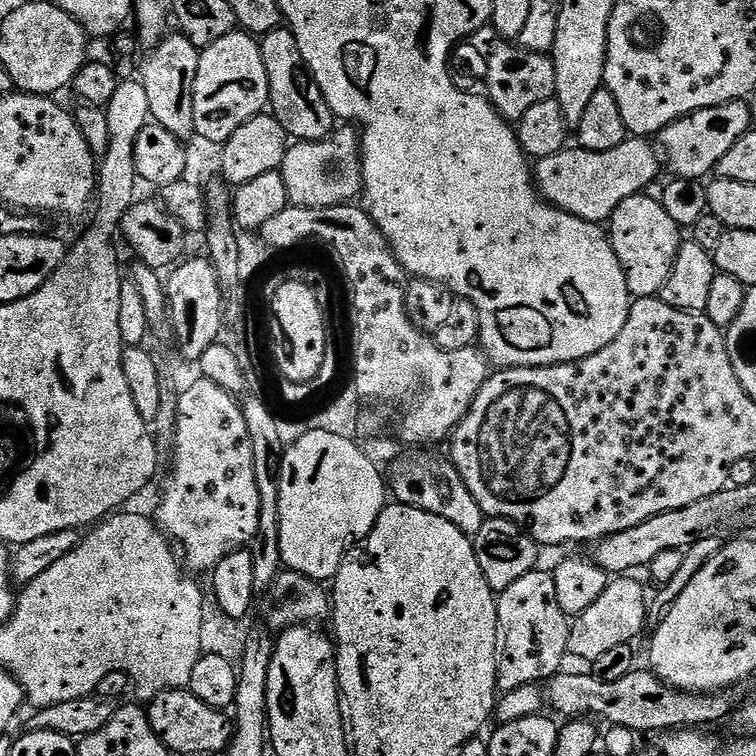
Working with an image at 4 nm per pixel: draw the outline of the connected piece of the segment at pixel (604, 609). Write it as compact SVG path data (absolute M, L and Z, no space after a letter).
M632 578L609 579L606 590L602 590L598 602L590 606L582 615L571 621L568 630L568 651L580 660L591 662L602 658L609 650L632 644L635 636L644 628L648 620L648 600L644 597L644 588Z

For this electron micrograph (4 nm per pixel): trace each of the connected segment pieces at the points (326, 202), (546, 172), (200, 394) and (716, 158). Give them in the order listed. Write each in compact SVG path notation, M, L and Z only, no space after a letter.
M340 126L325 140L293 143L278 170L282 174L282 182L286 182L289 205L329 208L355 201L364 186L360 132L352 126Z
M629 138L622 142L622 146L614 146L614 150L601 152L591 152L579 146L566 146L558 154L550 154L550 158L535 161L534 183L540 195L554 207L566 210L591 224L603 225L611 220L612 212L618 210L618 206L622 206L626 198L634 198L651 189L648 187L655 182L660 168L662 172L661 157L658 155L657 145L651 139Z
M196 378L196 381L189 388L187 385L181 391L180 401L178 402L176 446L171 456L170 468L172 468L172 473L169 474L168 481L164 484L164 501L161 502L160 509L154 512L154 519L160 525L160 531L168 537L173 545L178 546L183 567L189 573L211 573L212 569L218 566L218 562L222 562L222 558L226 558L231 552L247 549L251 545L252 539L258 534L260 503L258 502L258 482L254 478L254 450L250 450L250 430L246 430L244 409L238 403L237 397L233 393L222 390L222 386L218 386L214 382L203 378Z
M747 99L731 100L722 106L698 110L666 126L659 133L658 144L667 171L669 168L671 175L681 180L700 180L707 172L715 173L718 162L722 162L722 157L730 151L730 146L734 146L742 134L753 131L752 108L748 103Z

